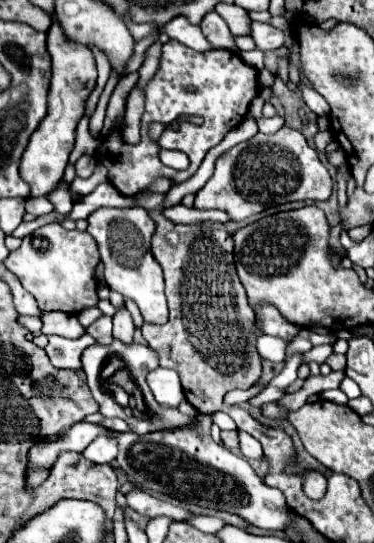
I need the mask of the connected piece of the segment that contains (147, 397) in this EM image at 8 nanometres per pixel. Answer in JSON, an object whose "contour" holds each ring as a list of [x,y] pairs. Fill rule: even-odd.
{"contour":[[[114,338],[112,344],[96,342],[90,348],[86,348],[86,352],[82,354],[82,370],[86,372],[86,382],[94,400],[100,404],[100,414],[104,414],[106,418],[126,420],[130,428],[138,434],[154,432],[162,428],[178,428],[178,424],[190,424],[190,420],[194,420],[192,416],[180,414],[176,408],[162,408],[154,400],[146,384],[146,374],[154,368],[158,368],[158,352],[154,348],[138,342],[124,344],[118,338]],[[110,356],[120,358],[120,368],[116,368],[112,374],[104,374]]]}

